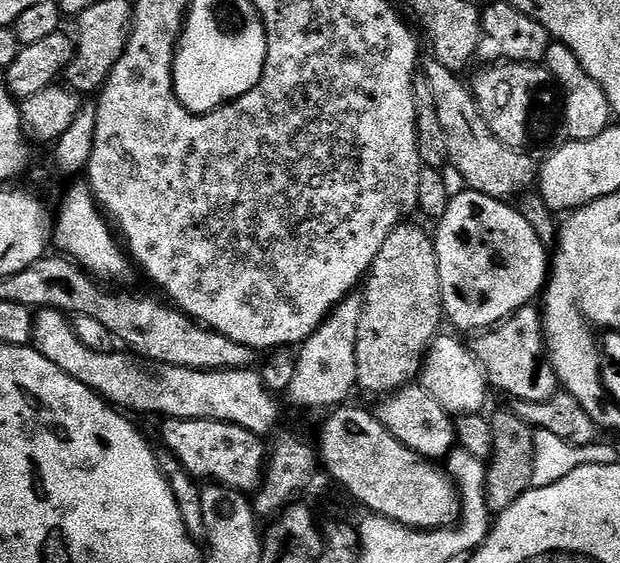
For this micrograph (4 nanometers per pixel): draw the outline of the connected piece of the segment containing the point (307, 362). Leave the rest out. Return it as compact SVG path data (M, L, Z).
M359 293L349 294L329 312L328 319L306 341L299 343L294 380L286 392L286 398L298 409L331 412L351 399L348 397L351 396L352 390L357 389L356 345L358 320L362 320L363 307L364 299Z

